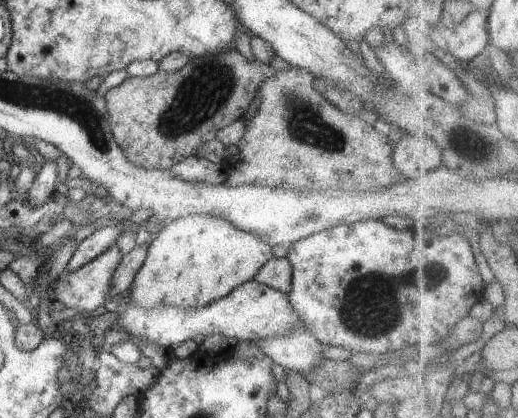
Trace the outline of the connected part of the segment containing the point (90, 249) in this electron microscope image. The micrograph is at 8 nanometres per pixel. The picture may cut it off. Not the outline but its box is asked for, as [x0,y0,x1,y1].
[65,224,127,272]

